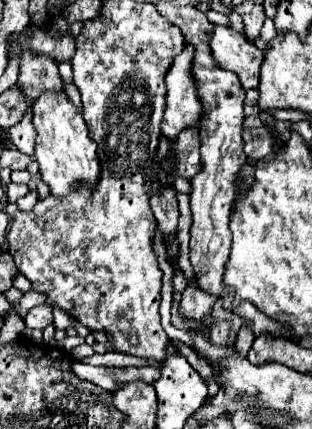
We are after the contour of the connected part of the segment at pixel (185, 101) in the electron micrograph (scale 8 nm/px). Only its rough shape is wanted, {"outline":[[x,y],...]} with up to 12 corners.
{"outline":[[187,45],[165,75],[161,133],[175,139],[203,111]]}

